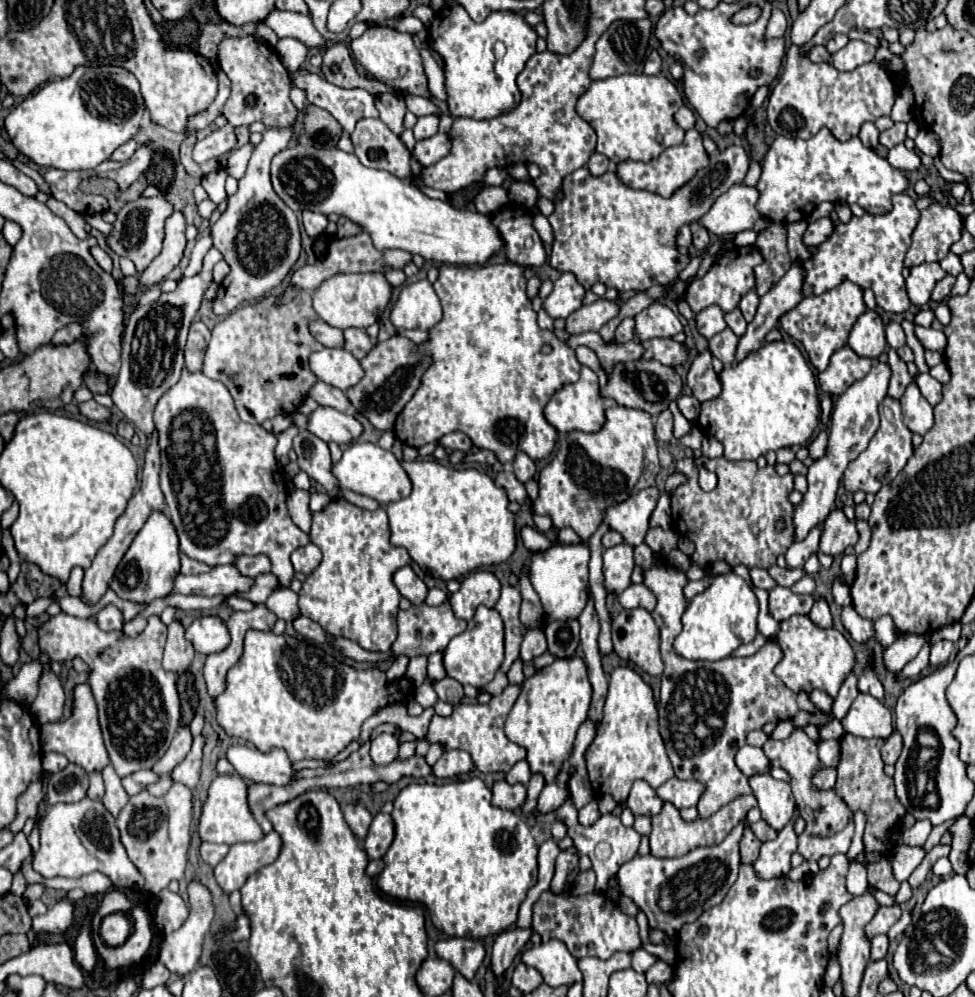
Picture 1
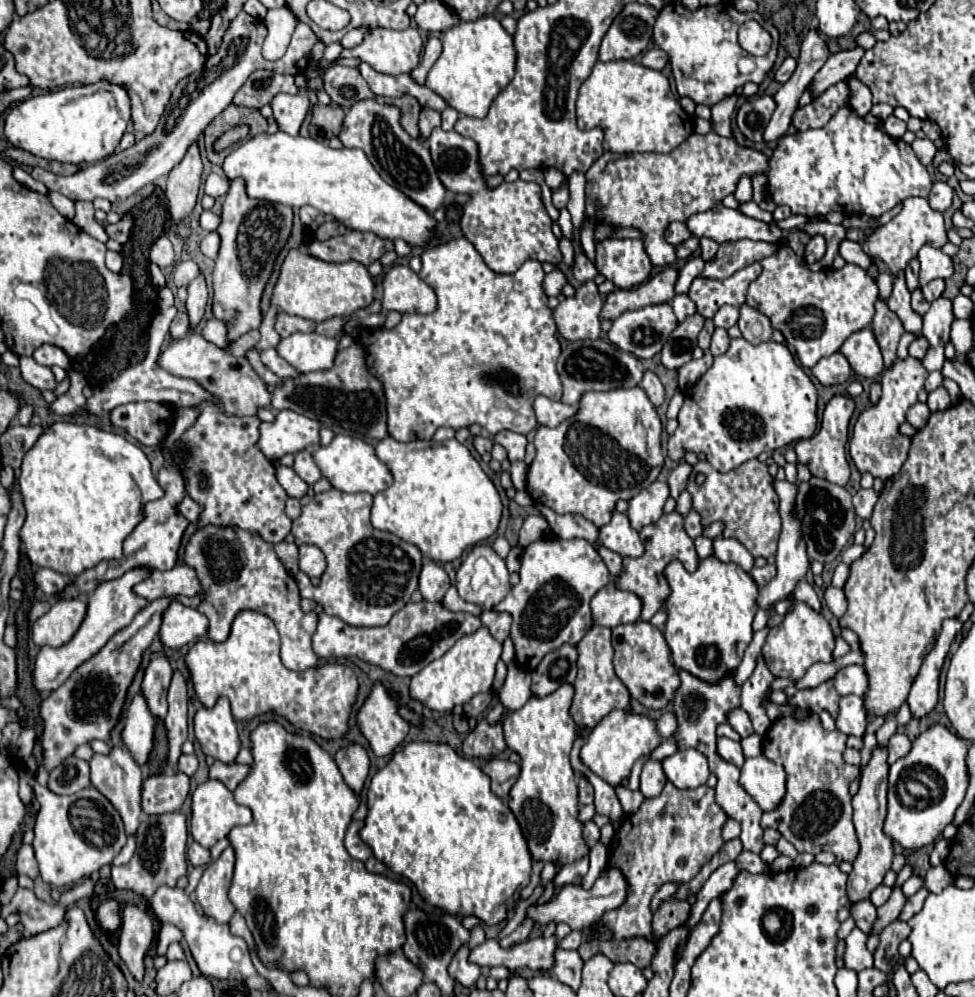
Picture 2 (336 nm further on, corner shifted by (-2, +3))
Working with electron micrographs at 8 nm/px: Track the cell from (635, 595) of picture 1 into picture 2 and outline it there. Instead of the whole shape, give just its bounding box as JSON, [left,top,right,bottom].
[592,583,642,627]

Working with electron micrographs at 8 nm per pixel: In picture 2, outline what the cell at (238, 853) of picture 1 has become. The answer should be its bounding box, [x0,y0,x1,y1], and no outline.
[194,847,234,923]

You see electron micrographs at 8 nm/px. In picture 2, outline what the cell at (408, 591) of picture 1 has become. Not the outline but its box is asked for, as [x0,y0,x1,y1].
[420,561,450,601]

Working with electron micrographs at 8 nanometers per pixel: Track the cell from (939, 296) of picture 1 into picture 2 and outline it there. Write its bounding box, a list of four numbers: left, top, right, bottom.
[922,279,944,303]

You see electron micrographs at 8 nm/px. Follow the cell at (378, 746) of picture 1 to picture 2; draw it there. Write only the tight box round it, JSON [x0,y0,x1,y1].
[356,683,408,755]

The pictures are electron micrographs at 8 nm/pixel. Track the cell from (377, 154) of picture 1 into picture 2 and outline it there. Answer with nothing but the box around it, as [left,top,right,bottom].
[338,99,446,213]

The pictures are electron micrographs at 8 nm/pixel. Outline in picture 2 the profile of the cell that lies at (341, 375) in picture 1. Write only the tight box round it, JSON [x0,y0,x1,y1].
[276,333,338,373]

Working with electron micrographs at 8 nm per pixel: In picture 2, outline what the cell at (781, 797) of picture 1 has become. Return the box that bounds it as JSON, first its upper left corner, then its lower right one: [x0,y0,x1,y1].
[740,755,786,811]

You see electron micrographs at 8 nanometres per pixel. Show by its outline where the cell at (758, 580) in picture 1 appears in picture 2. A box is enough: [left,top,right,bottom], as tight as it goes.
[712,537,754,573]

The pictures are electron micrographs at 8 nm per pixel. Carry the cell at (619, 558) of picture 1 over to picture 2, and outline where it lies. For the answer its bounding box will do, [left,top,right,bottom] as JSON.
[600,513,644,557]

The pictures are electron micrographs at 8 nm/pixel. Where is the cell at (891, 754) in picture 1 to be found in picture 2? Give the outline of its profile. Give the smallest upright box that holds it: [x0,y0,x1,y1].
[888,733,910,765]

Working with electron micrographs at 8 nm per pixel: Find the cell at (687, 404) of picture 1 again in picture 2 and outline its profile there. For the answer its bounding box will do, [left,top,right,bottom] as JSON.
[667,390,684,419]

